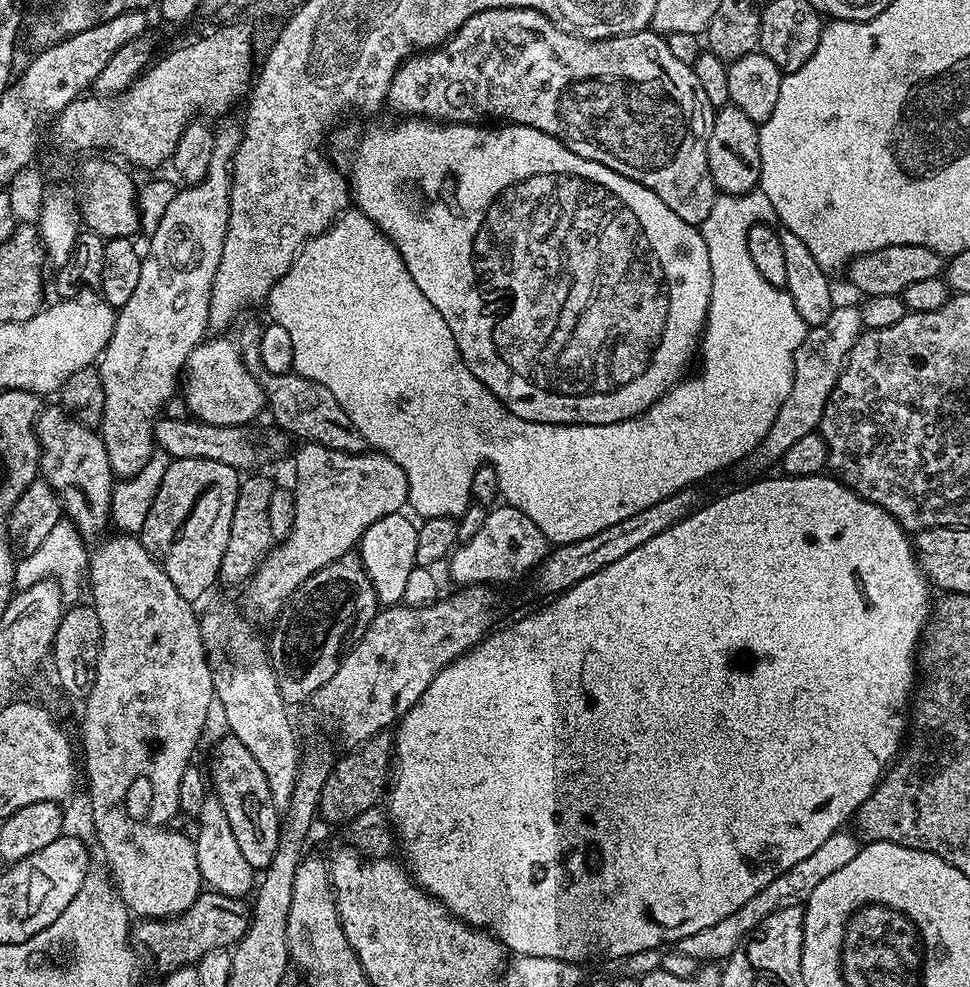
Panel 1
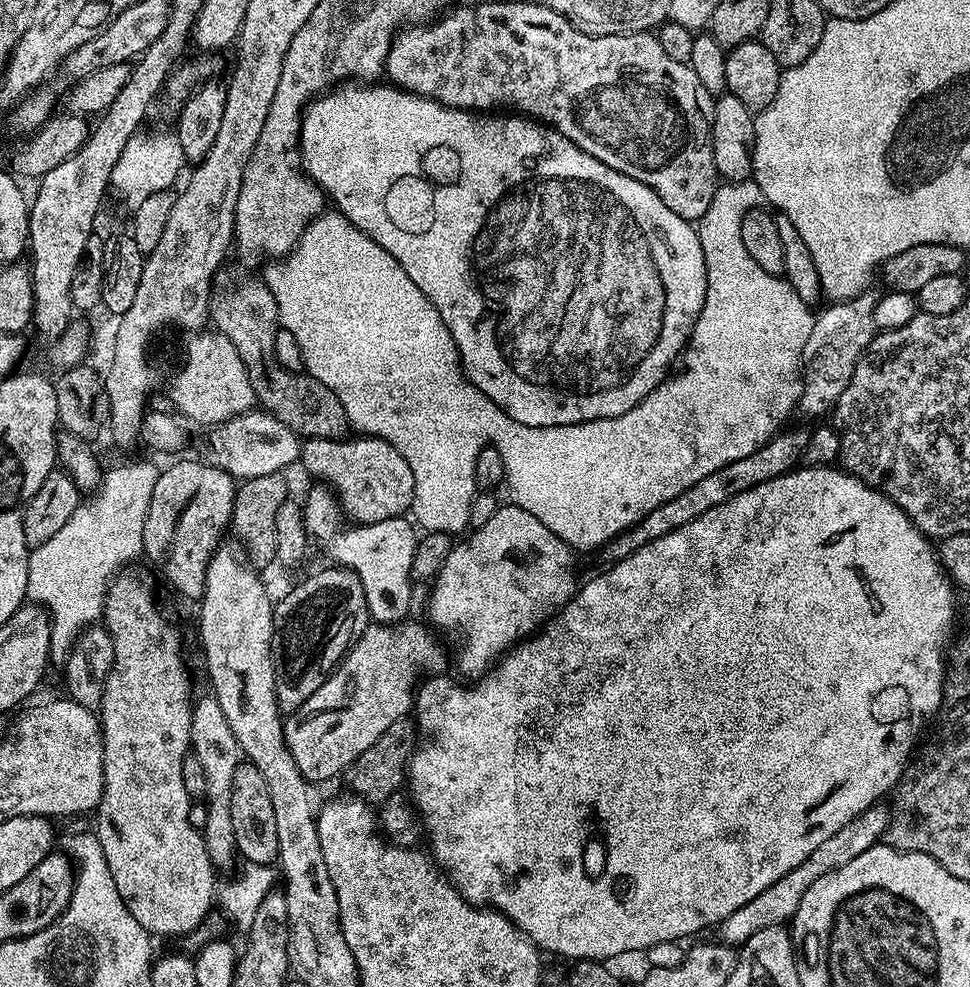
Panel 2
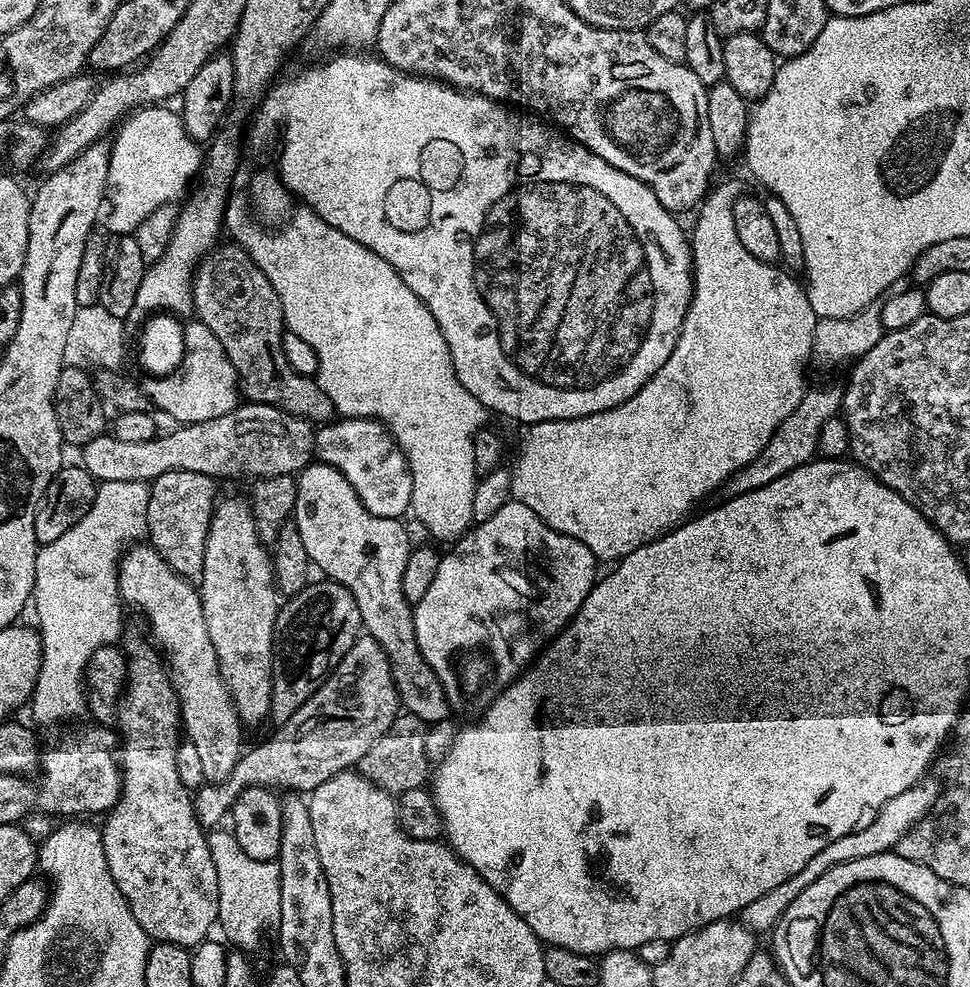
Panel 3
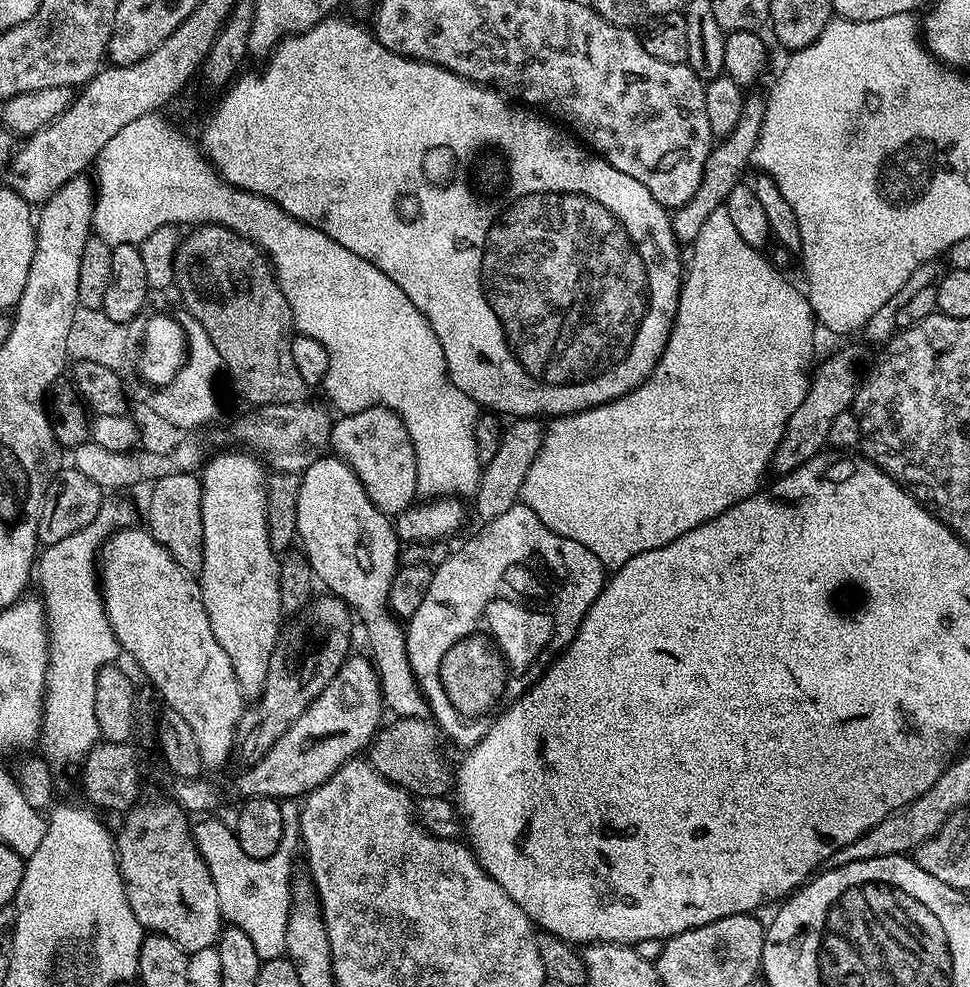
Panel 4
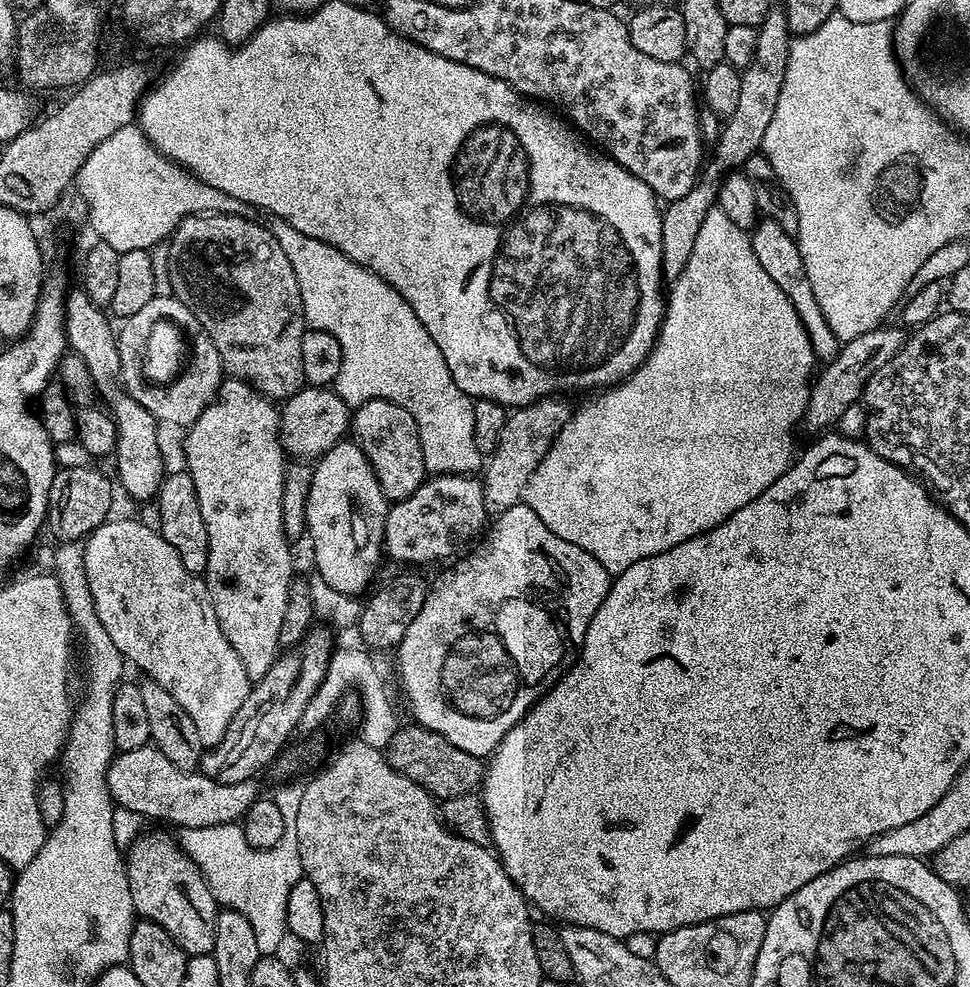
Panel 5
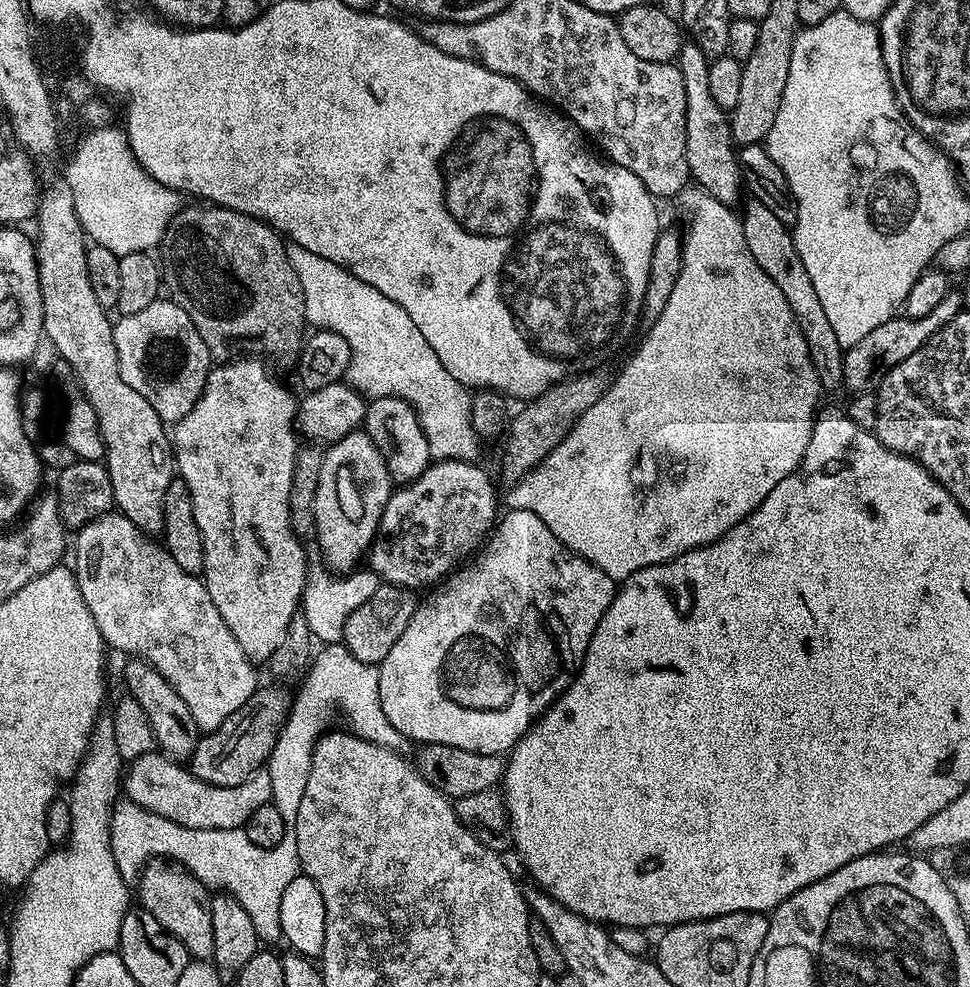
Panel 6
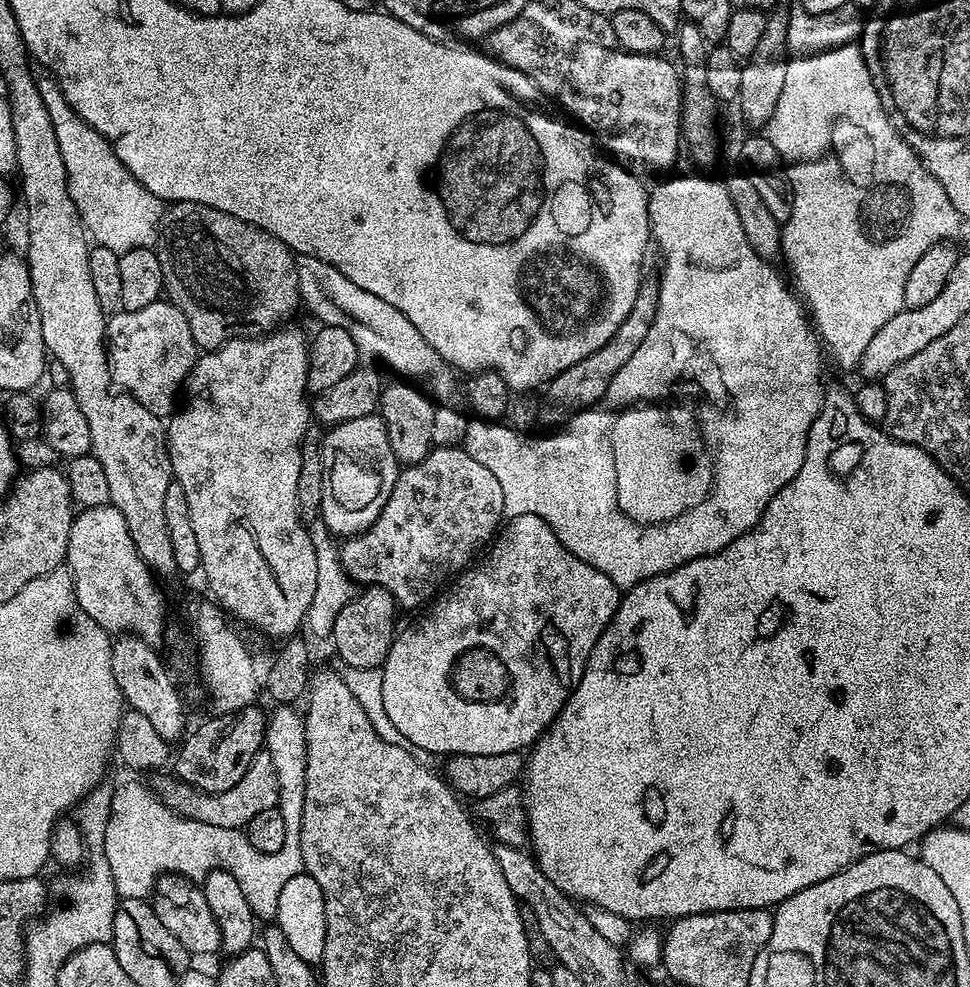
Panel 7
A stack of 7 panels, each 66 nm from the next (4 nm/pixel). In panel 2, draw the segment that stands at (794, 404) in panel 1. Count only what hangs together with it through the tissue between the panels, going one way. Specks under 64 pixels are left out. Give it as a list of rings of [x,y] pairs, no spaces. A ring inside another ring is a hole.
[[[863,292],[850,301],[837,301],[827,305],[828,308],[818,312],[814,318],[814,327],[806,338],[803,350],[803,392],[798,405],[800,414],[812,418],[827,415],[841,396],[842,390],[849,384],[858,358],[878,331],[873,320],[877,295],[870,293]]]

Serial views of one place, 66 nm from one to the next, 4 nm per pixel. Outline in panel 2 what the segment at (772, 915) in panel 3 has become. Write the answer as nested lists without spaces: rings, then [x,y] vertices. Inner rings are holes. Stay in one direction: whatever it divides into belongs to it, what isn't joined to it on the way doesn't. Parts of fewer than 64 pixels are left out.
[[[881,802],[858,814],[858,818],[846,822],[846,826],[842,826],[842,830],[836,831],[831,838],[826,838],[826,842],[822,842],[822,846],[818,846],[818,850],[814,850],[814,854],[810,854],[806,862],[794,866],[790,874],[782,874],[782,878],[774,882],[774,886],[766,886],[766,890],[762,890],[758,898],[750,898],[746,906],[738,906],[734,914],[727,916],[718,926],[719,939],[729,946],[739,946],[754,934],[758,934],[758,930],[766,930],[766,926],[787,925],[798,910],[798,902],[802,902],[806,890],[810,890],[810,886],[814,886],[814,882],[818,882],[822,874],[830,874],[846,866],[846,862],[854,862],[858,854],[866,854],[866,850],[873,848],[883,837],[884,831],[888,829],[889,819],[889,805]]]

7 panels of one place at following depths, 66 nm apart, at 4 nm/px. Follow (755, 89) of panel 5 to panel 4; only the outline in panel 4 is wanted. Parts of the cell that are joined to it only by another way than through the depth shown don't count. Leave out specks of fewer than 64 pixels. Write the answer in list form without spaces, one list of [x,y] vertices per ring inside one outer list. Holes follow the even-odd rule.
[[[745,95],[738,124],[734,126],[734,130],[728,132],[727,136],[713,143],[710,154],[706,158],[706,166],[702,166],[702,182],[698,182],[698,190],[694,190],[694,198],[690,198],[690,202],[686,202],[671,213],[672,233],[681,245],[691,245],[692,241],[698,238],[698,230],[702,230],[706,218],[710,218],[714,210],[721,208],[730,190],[734,190],[734,186],[738,186],[745,179],[744,171],[747,170],[748,164],[750,168],[756,155],[756,143],[765,114],[766,100],[763,95]]]

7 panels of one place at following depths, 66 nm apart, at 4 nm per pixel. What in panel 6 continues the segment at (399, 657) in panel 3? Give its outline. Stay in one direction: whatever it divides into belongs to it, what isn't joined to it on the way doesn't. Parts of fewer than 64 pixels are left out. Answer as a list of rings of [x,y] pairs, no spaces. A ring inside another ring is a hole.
[[[357,430],[327,445],[322,462],[322,474],[318,474],[318,494],[314,494],[314,522],[316,523],[314,539],[321,546],[324,562],[333,572],[350,573],[361,563],[362,557],[372,546],[372,539],[376,536],[382,518],[382,510],[388,499],[392,497],[393,491],[394,481],[388,473],[386,462],[367,432]]]

